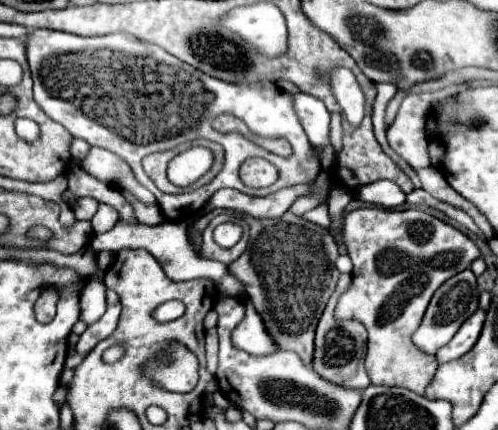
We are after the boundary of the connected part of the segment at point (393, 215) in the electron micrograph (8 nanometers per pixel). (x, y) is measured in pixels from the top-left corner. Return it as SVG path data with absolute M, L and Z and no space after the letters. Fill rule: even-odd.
M360 208L344 218L344 246L352 258L352 284L340 296L336 306L336 318L360 320L368 330L368 352L366 352L366 372L372 384L402 386L416 394L424 394L426 386L432 382L438 362L436 356L426 354L412 342L412 334L422 324L424 312L430 304L432 294L442 286L444 280L470 268L472 260L480 256L478 246L466 234L454 226L422 212L422 210L384 210L384 208Z

